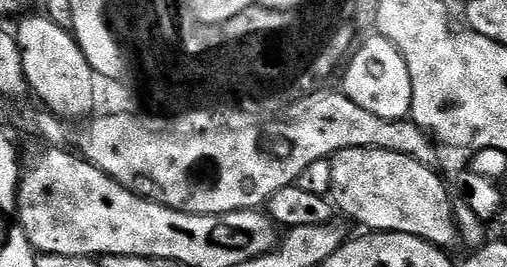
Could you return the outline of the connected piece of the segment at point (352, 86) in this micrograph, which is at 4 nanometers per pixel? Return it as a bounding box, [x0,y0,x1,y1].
[343,33,413,118]

